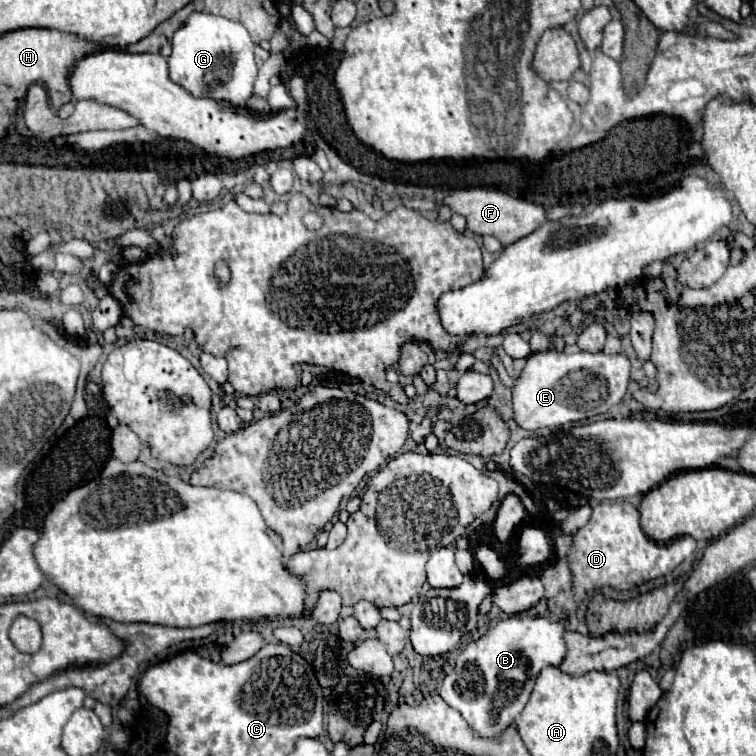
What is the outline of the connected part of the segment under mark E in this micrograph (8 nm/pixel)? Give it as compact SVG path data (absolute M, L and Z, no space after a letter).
M563 351L533 353L513 385L513 417L523 429L565 427L569 423L583 421L609 411L613 405L617 405L623 399L627 391L627 383L629 383L629 359L625 355L605 355L605 353L587 353L587 351L579 351L573 355L567 355Z

